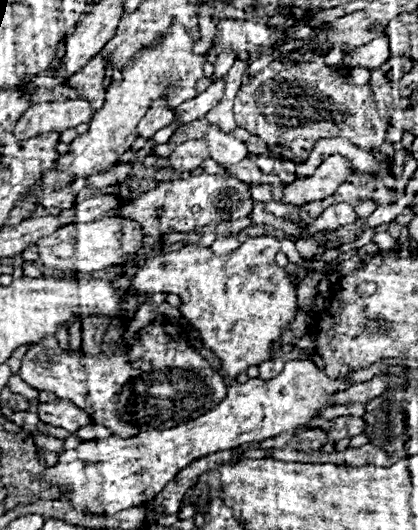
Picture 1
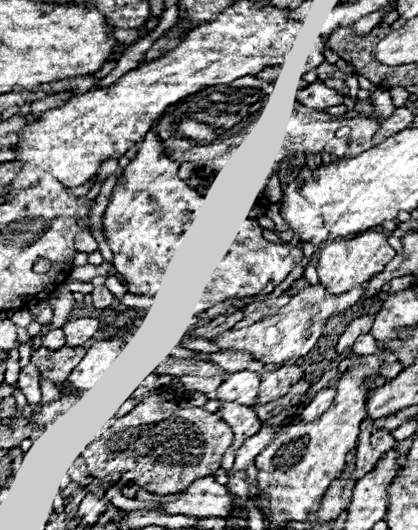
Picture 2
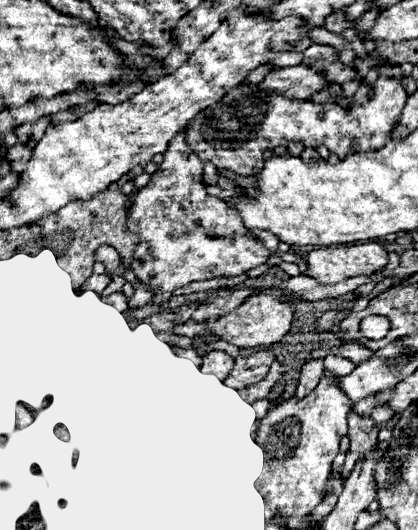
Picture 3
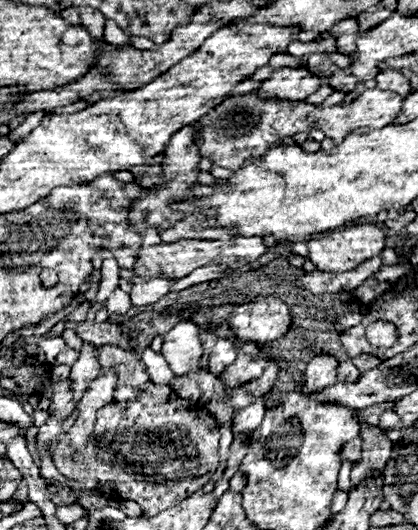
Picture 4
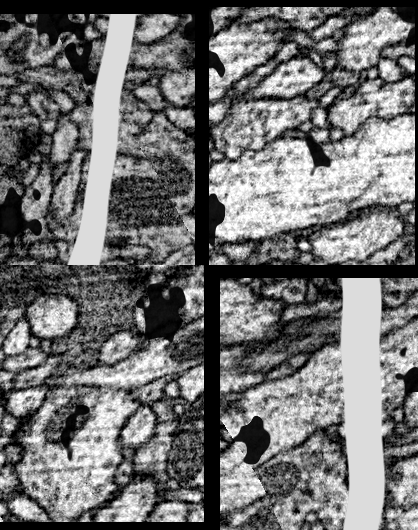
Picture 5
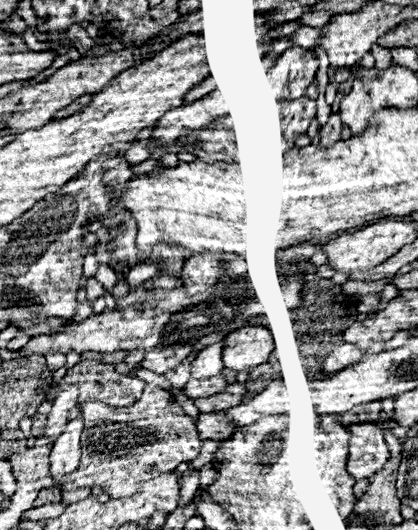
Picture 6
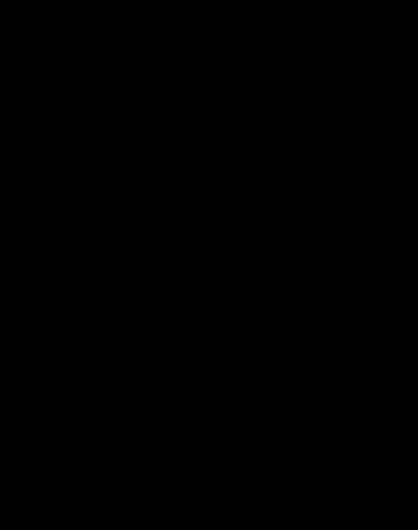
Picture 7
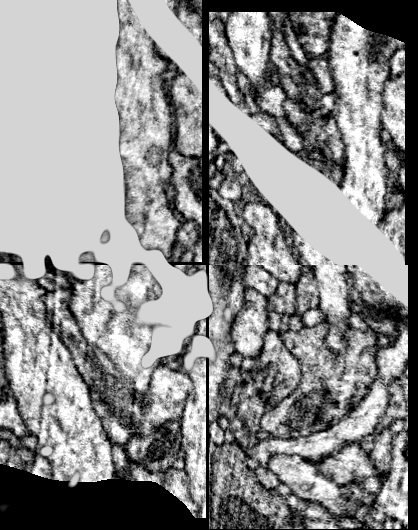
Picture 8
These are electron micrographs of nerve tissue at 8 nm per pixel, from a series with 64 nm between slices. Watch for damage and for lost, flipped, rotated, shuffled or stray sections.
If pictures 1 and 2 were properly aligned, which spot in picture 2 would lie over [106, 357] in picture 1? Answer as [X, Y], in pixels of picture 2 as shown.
[299, 162]

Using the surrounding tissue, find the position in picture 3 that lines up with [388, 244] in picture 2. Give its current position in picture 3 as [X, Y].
[382, 256]

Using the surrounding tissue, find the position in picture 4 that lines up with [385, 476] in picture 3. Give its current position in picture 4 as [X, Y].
[398, 477]

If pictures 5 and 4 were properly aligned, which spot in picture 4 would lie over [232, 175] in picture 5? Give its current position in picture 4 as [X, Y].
[235, 185]

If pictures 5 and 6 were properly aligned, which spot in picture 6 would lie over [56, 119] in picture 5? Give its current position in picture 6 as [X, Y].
[64, 372]

